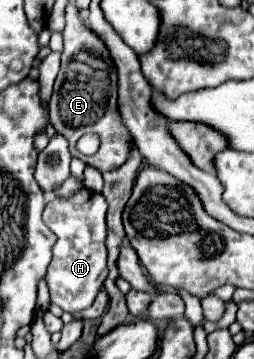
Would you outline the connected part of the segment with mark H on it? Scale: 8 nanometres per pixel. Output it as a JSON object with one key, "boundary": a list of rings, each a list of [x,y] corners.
{"boundary":[[[81,190],[65,200],[49,200],[43,212],[45,224],[57,234],[53,246],[53,260],[47,270],[47,284],[51,292],[51,304],[57,304],[65,312],[81,312],[89,308],[103,288],[107,278],[107,224],[105,224],[107,202],[103,194]]]}

